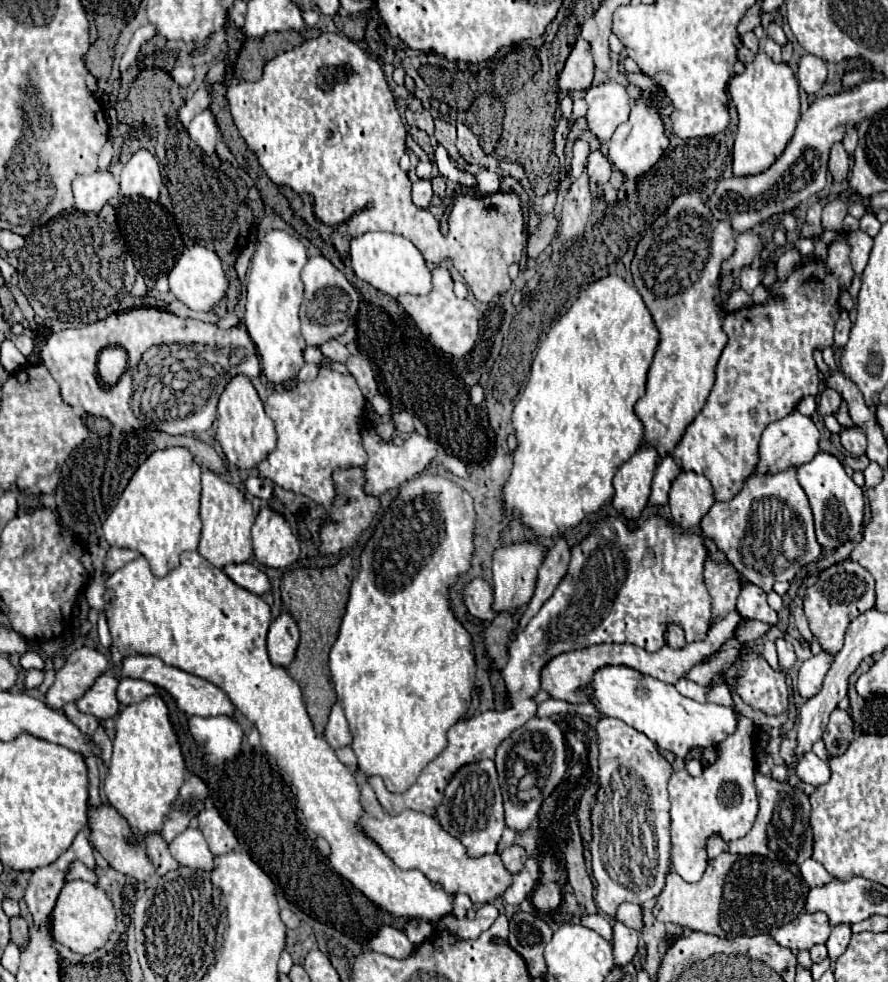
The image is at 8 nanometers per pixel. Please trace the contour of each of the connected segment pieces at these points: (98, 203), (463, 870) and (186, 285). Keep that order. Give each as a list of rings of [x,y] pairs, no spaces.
[[[95,171],[91,175],[81,175],[73,181],[73,207],[83,213],[99,213],[109,199],[119,193],[119,185],[109,171]]]
[[[363,781],[359,789],[365,807],[361,827],[375,843],[379,843],[379,847],[393,859],[399,869],[419,869],[431,883],[439,885],[447,893],[465,893],[475,905],[491,903],[493,899],[501,897],[513,883],[513,875],[505,869],[499,853],[469,857],[465,845],[449,835],[435,817],[417,811],[403,811],[391,817],[387,811],[383,811],[367,781]]]
[[[203,245],[187,247],[169,273],[169,289],[181,303],[185,303],[193,311],[213,309],[215,303],[219,303],[223,299],[225,289],[227,289],[227,279],[225,279],[225,273],[223,273],[221,259],[217,257],[215,251],[211,251]]]

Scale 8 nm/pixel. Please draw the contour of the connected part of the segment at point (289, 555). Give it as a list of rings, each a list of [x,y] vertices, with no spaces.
[[[261,509],[253,525],[253,551],[265,567],[287,567],[299,557],[299,543],[281,515]]]

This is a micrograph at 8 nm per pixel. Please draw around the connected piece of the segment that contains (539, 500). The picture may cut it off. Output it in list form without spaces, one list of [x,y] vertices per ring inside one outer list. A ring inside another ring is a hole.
[[[607,275],[603,279],[593,281],[579,295],[579,299],[571,305],[571,309],[549,329],[545,341],[541,343],[541,347],[537,351],[537,357],[533,359],[531,377],[529,377],[529,381],[525,385],[525,391],[523,391],[521,399],[517,401],[515,409],[513,409],[513,427],[515,427],[515,435],[519,439],[519,449],[513,455],[511,479],[503,487],[505,505],[509,509],[519,509],[523,523],[529,525],[537,535],[553,537],[557,533],[567,533],[571,527],[579,525],[589,513],[599,511],[601,505],[613,497],[613,493],[615,493],[615,489],[613,489],[613,475],[615,475],[615,471],[619,469],[621,463],[625,463],[641,447],[641,441],[643,441],[643,431],[645,429],[643,429],[641,419],[635,415],[635,403],[645,395],[647,371],[649,371],[649,365],[651,365],[653,355],[657,351],[657,345],[659,345],[659,331],[657,331],[657,327],[653,323],[653,317],[651,317],[645,301],[641,299],[639,291],[633,285],[625,283],[617,275]]]

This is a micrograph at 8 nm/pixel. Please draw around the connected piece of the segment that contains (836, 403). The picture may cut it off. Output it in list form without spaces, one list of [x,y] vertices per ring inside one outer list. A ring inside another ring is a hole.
[[[825,389],[821,395],[819,395],[819,403],[817,403],[817,411],[821,415],[831,415],[831,413],[837,413],[841,407],[841,395],[833,389]]]

